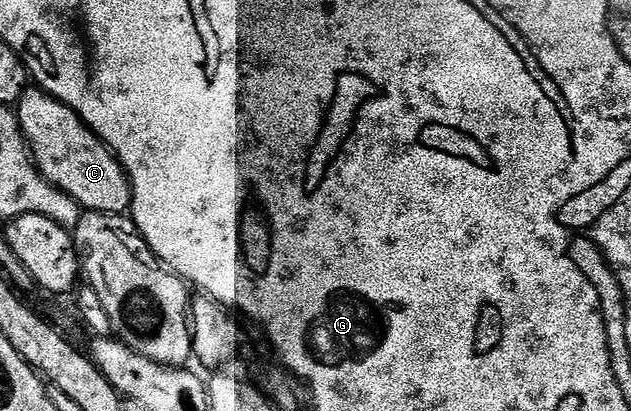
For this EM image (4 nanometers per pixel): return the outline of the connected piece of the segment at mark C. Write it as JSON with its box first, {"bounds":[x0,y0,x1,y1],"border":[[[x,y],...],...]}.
{"bounds":[17,86,131,214],"border":[[[29,86],[23,91],[23,96],[18,102],[17,115],[35,167],[54,188],[59,188],[65,194],[72,196],[80,209],[89,212],[123,214],[130,209],[131,182],[127,179],[127,172],[115,153],[99,139],[97,133],[68,104],[62,104],[59,99],[50,96],[38,86]]]}

